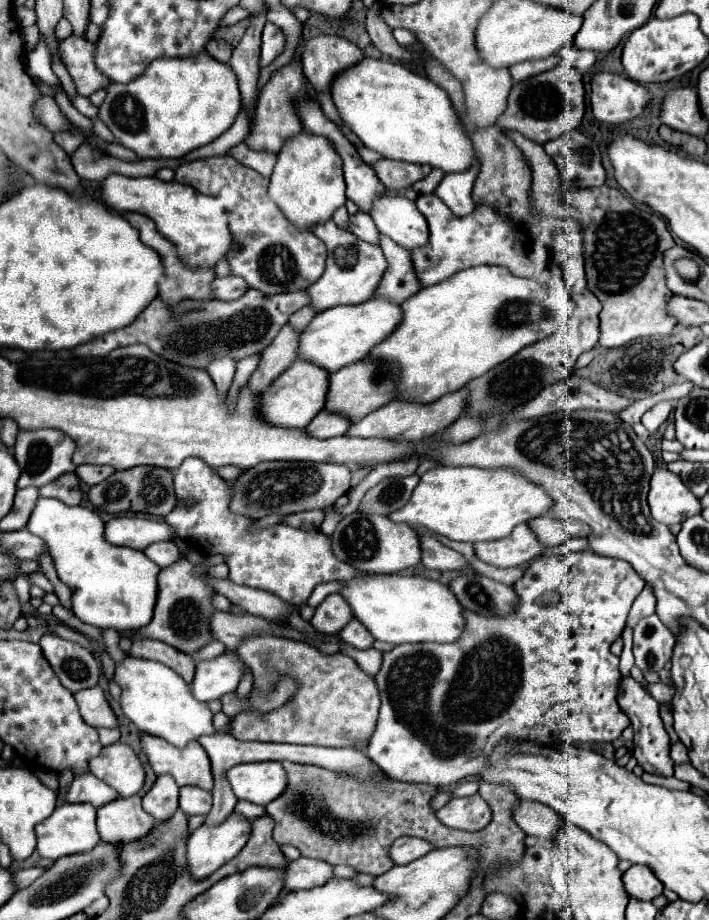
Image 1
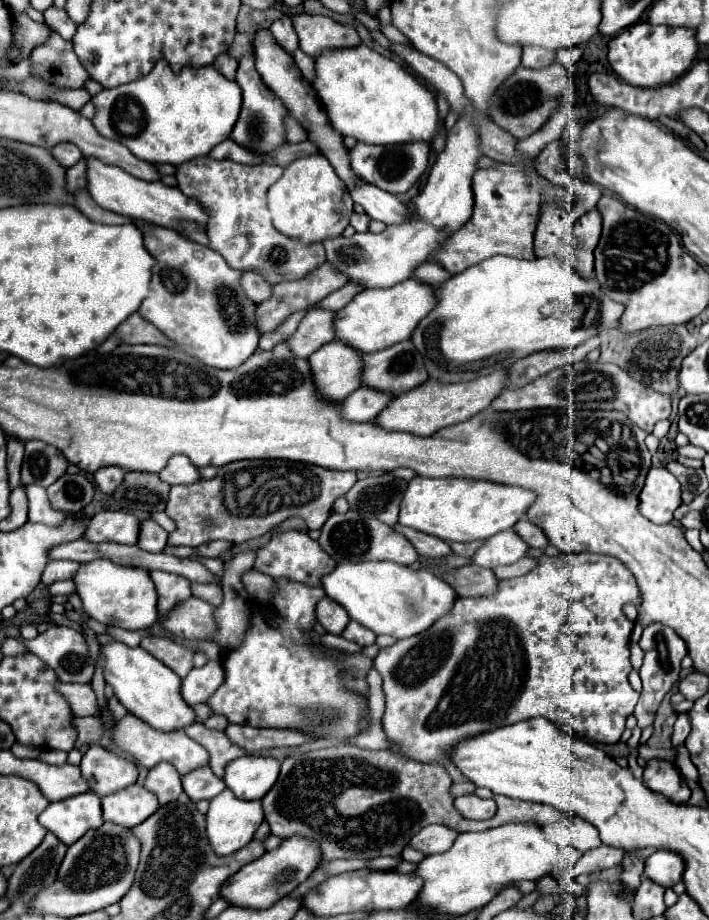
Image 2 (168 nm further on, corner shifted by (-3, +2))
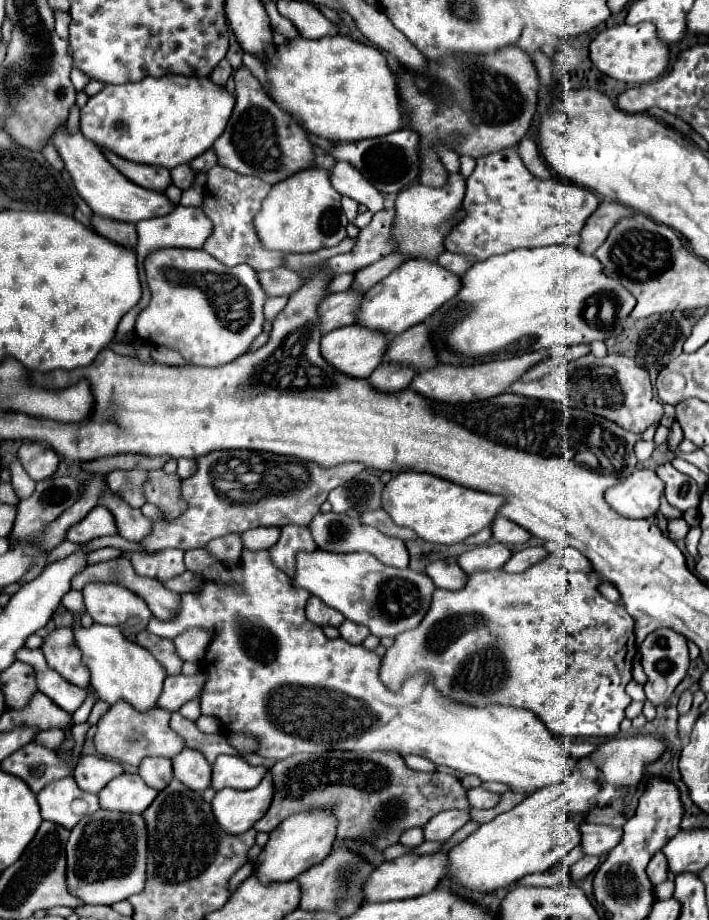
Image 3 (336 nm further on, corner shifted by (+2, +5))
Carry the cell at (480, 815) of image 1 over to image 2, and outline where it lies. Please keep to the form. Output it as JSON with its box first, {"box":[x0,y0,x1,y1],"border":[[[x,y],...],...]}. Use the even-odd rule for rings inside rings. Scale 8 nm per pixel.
{"box":[454,794,496,820],"border":[[[476,794],[456,798],[454,806],[460,812],[460,816],[468,820],[490,820],[496,814],[496,802],[478,798]]]}

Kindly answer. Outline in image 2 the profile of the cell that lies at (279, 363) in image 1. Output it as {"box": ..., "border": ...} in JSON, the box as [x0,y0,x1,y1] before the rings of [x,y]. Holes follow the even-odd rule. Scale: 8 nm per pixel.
{"box":[286,308,332,358],"border":[[[316,308],[300,320],[296,332],[286,338],[286,344],[296,358],[308,358],[312,352],[332,340],[332,312]]]}

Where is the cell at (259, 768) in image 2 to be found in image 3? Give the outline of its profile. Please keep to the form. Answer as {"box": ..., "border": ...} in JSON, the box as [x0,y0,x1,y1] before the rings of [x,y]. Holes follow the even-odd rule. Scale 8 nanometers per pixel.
{"box":[211,755,265,791],"border":[[[219,755],[213,763],[211,771],[211,787],[215,791],[231,787],[231,789],[253,789],[265,775],[265,767],[251,767],[243,761],[243,757]]]}

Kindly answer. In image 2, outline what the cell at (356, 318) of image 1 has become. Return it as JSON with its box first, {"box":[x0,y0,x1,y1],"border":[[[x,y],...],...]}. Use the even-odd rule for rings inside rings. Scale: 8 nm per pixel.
{"box":[334,278,434,352],"border":[[[412,278],[384,290],[362,290],[356,294],[348,306],[340,308],[334,314],[334,334],[336,340],[362,352],[378,352],[396,342],[404,342],[410,338],[412,330],[418,322],[432,310],[434,306],[434,286],[420,284]]]}

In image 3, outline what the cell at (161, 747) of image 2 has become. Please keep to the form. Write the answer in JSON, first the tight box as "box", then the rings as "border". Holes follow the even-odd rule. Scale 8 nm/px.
{"box":[95,701,183,765],"border":[[[117,701],[107,709],[107,713],[97,723],[95,733],[95,749],[99,755],[105,755],[109,759],[115,759],[119,763],[139,765],[145,757],[167,757],[173,759],[183,747],[183,739],[175,735],[169,727],[169,711],[163,711],[161,707],[153,707],[151,711],[137,711],[125,701]]]}

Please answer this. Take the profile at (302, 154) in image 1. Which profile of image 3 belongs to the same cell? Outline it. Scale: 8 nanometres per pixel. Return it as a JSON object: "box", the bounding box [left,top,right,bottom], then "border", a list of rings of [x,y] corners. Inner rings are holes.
{"box":[255,167,347,253],"border":[[[311,167],[277,183],[255,215],[255,231],[265,249],[281,253],[313,253],[339,245],[347,237],[347,217],[341,209],[341,195],[331,187],[327,171]]]}

